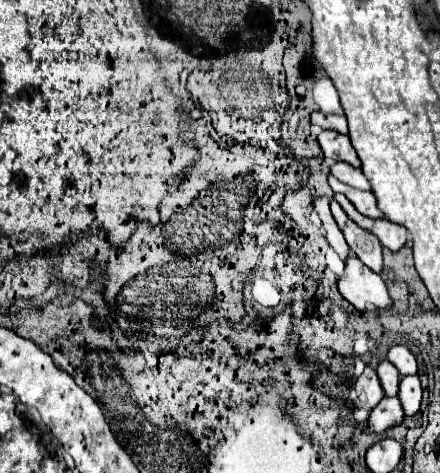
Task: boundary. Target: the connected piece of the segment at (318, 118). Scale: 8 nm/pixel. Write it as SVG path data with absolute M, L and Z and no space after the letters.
M313 112L311 114L311 122L321 126L323 130L337 130L347 134L347 120L343 114L325 114L325 112Z

